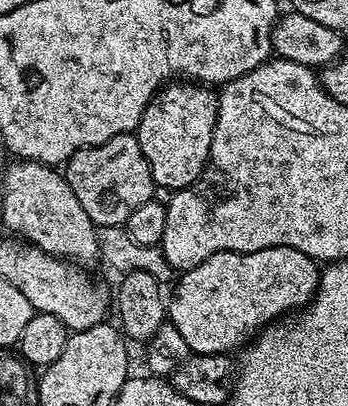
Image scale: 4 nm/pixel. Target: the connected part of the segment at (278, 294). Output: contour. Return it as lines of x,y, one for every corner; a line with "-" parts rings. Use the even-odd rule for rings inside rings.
271,246
267,250
255,250
254,252
216,252
215,254
211,254
211,258
207,258
207,262
203,262
191,270
180,273
179,279
181,281
173,288
173,296
171,292
167,300
168,323
173,324
175,330
179,330
179,334
183,334
190,353
219,354
223,352
233,354
238,350
244,349
256,337
257,333
262,331
266,326
305,308
309,301
317,294
317,284
321,280
321,272
319,271
318,261
312,260
307,254
303,254
303,250
295,250
291,246

